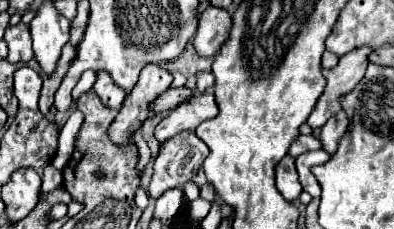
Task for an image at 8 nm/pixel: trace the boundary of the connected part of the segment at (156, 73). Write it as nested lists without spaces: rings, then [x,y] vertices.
[[[158,64],[144,66],[138,82],[134,84],[132,92],[126,94],[126,100],[124,100],[118,116],[114,118],[114,122],[108,128],[114,144],[128,142],[128,136],[134,134],[136,126],[140,126],[148,118],[150,102],[160,92],[170,88],[170,84],[172,84],[172,74],[168,70],[164,70]]]

